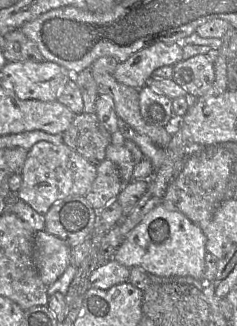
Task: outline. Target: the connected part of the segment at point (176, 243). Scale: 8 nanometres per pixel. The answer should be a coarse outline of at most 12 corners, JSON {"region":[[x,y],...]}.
{"region":[[160,203],[113,260],[203,280],[204,231]]}

